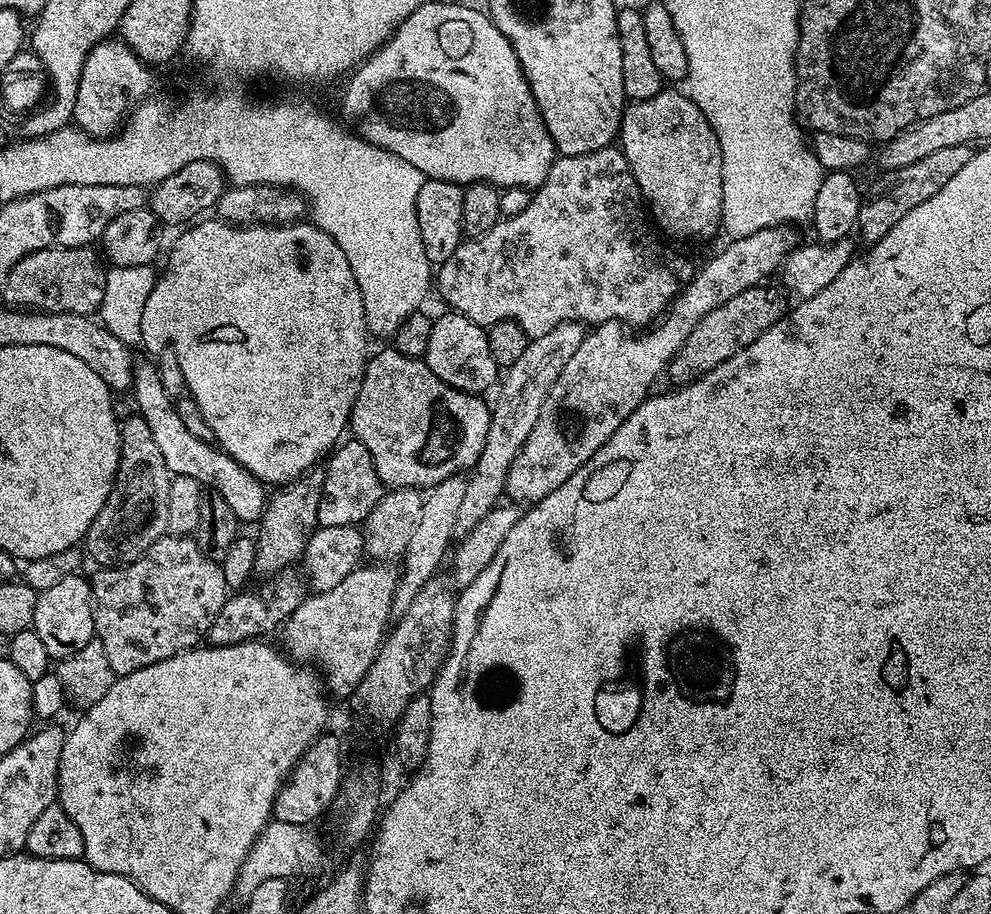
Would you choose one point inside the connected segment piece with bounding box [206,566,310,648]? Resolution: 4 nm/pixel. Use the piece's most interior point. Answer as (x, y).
(245, 616)

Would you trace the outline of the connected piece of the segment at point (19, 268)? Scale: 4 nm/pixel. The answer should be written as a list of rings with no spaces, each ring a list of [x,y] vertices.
[[[95,247],[40,249],[22,258],[10,270],[2,293],[12,306],[92,316],[99,313],[104,301],[107,277],[105,261]]]

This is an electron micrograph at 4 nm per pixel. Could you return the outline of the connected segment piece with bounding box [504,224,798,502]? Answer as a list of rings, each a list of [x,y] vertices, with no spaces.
[[[776,224],[773,228],[729,239],[729,244],[717,256],[710,257],[693,271],[692,281],[684,285],[668,311],[647,330],[637,331],[640,332],[637,336],[619,320],[595,325],[570,362],[566,362],[562,374],[558,374],[558,382],[550,386],[550,394],[546,394],[546,402],[542,402],[542,414],[538,414],[538,422],[534,422],[534,430],[530,430],[530,438],[526,438],[526,446],[522,446],[518,458],[510,462],[504,487],[507,499],[512,502],[541,500],[577,472],[608,441],[610,434],[638,410],[641,402],[648,399],[653,391],[652,383],[680,353],[680,347],[690,338],[690,330],[694,330],[710,310],[722,306],[722,302],[730,302],[730,298],[742,294],[742,290],[763,285],[764,279],[783,265],[786,257],[798,247],[792,228],[795,227]]]

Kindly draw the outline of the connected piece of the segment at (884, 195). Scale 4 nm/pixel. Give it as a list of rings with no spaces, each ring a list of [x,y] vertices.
[[[968,144],[962,146],[948,146],[920,158],[910,166],[900,167],[898,170],[884,172],[881,179],[871,188],[870,196],[861,203],[857,231],[860,232],[867,245],[874,245],[886,236],[915,206],[928,201],[950,180],[958,174],[958,170],[972,160],[973,147]]]

